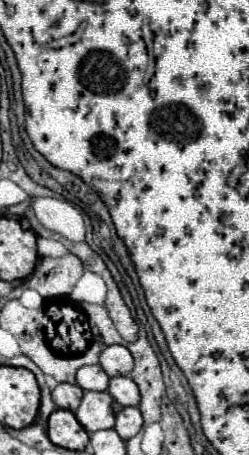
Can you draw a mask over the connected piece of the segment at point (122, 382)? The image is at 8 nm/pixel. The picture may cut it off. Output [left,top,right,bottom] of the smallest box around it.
[107,377,139,407]

